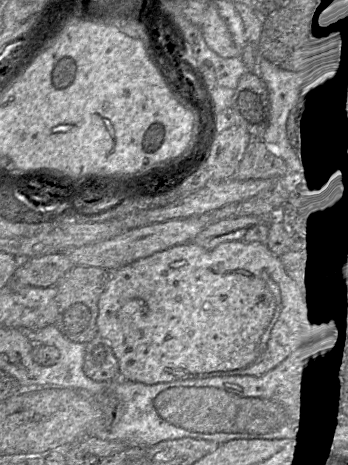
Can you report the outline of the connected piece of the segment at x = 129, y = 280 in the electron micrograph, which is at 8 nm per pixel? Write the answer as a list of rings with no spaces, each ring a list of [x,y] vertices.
[[[244,240],[226,241],[208,250],[187,242],[158,251],[138,259],[116,271],[99,297],[97,317],[98,335],[106,339],[119,363],[119,375],[124,380],[153,385],[178,380],[203,380],[227,376],[261,376],[280,364],[293,349],[300,335],[308,330],[311,322],[309,303],[301,282],[288,271],[280,257],[272,252],[264,242]]]

